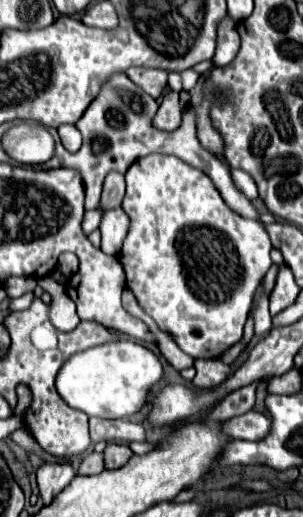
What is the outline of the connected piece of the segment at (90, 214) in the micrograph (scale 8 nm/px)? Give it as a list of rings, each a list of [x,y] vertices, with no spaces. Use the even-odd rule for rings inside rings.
[[[86,211],[84,213],[84,221],[82,221],[82,231],[84,235],[90,235],[94,229],[98,229],[100,225],[100,211]]]

